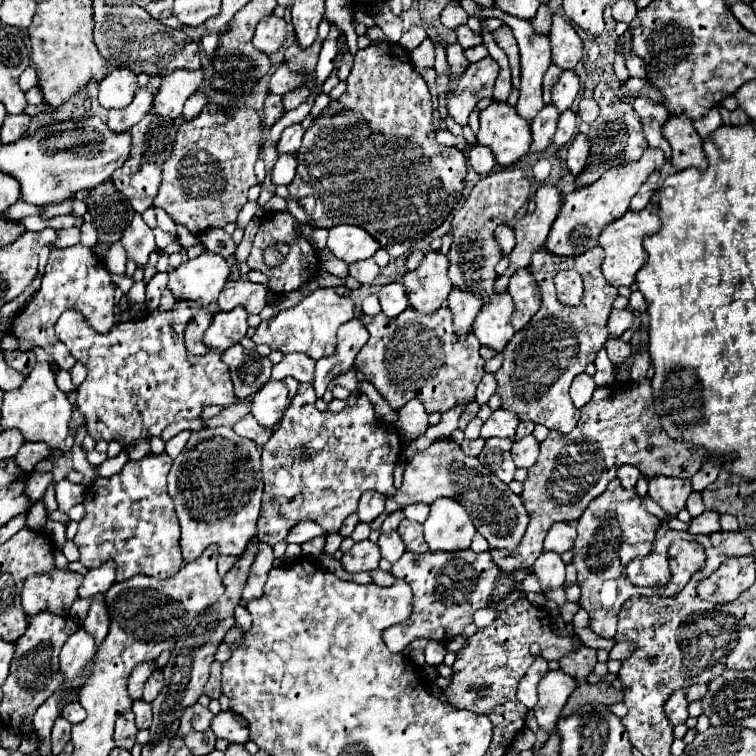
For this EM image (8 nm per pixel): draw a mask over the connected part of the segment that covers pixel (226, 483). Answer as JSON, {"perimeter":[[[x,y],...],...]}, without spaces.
{"perimeter":[[[232,427],[202,429],[202,431],[192,433],[184,451],[174,459],[174,465],[168,475],[168,495],[174,501],[176,515],[182,527],[180,549],[182,549],[184,561],[190,563],[198,559],[208,545],[218,545],[220,555],[234,555],[234,557],[242,555],[250,539],[256,537],[262,489],[264,489],[264,481],[262,481],[260,451],[254,445],[254,441],[236,435]]]}

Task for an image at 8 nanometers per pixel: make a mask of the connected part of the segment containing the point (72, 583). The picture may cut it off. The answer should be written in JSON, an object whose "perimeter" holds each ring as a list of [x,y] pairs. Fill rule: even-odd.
{"perimeter":[[[60,569],[50,571],[50,575],[34,575],[26,579],[22,589],[22,609],[26,617],[34,617],[42,611],[66,615],[78,597],[82,579],[80,573]]]}

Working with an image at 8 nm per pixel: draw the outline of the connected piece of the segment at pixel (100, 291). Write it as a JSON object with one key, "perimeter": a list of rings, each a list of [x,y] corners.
{"perimeter":[[[74,245],[68,249],[52,249],[48,265],[44,269],[40,291],[32,297],[28,307],[22,313],[18,313],[10,327],[10,333],[20,343],[18,351],[32,351],[34,347],[50,347],[58,343],[54,325],[58,317],[68,309],[82,313],[86,323],[94,327],[96,333],[112,331],[112,327],[116,325],[114,289],[116,285],[112,283],[108,269],[92,249],[82,245]]]}

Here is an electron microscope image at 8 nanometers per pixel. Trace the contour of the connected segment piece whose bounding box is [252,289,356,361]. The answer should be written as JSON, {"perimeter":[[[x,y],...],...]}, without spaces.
{"perimeter":[[[316,289],[312,295],[302,299],[298,305],[280,311],[276,319],[272,319],[268,323],[262,321],[260,327],[256,329],[252,341],[256,345],[266,343],[272,351],[280,351],[284,355],[300,351],[300,353],[306,353],[310,359],[318,361],[322,357],[334,355],[336,331],[340,325],[354,319],[354,315],[356,315],[354,301],[350,297],[336,295],[334,289]]]}

